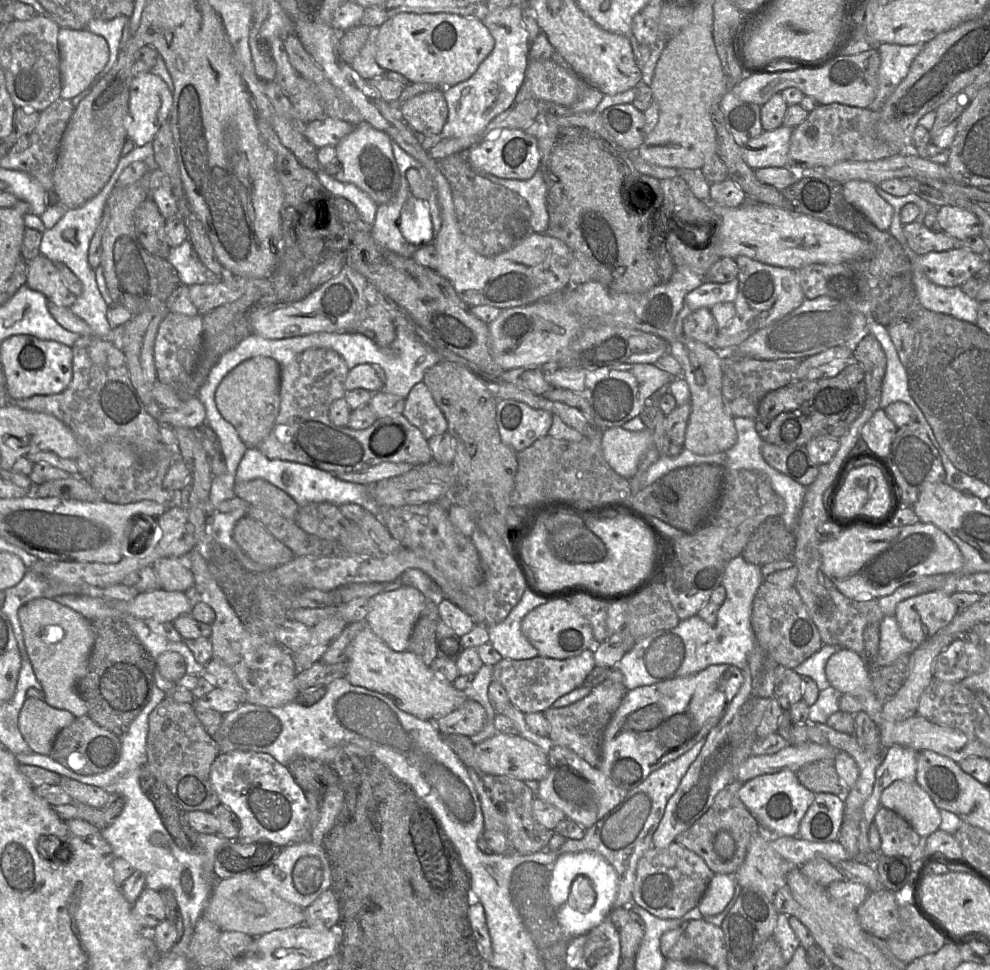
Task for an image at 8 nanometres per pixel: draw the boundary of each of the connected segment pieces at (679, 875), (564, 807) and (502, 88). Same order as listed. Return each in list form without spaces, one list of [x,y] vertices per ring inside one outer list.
[[[676,842],[664,849],[653,847],[638,861],[633,903],[662,919],[680,918],[699,905],[714,875],[699,855]]]
[[[512,703],[498,711],[510,718],[517,728],[518,735],[538,746],[547,756],[549,772],[539,781],[537,798],[560,809],[567,819],[589,829],[607,813],[618,806],[626,797],[627,791],[615,786],[599,768],[592,767],[572,750],[554,743],[548,736],[534,733],[525,722],[525,714]]]
[[[514,5],[497,9],[488,14],[482,21],[493,36],[495,46],[491,54],[480,64],[469,79],[443,89],[448,106],[448,118],[440,134],[443,139],[476,137],[478,140],[482,140],[487,126],[496,116],[511,106],[525,80],[529,63],[530,42],[529,33],[522,21],[521,6]]]

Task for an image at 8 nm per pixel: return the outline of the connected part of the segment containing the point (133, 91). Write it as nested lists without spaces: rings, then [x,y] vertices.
[[[152,71],[134,75],[129,89],[128,139],[137,147],[152,143],[168,118],[173,94]]]

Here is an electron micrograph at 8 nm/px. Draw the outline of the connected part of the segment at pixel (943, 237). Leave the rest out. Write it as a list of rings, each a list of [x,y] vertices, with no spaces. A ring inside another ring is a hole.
[[[917,221],[904,225],[903,232],[910,249],[918,255],[960,247],[961,240],[957,240],[943,231],[932,231]]]

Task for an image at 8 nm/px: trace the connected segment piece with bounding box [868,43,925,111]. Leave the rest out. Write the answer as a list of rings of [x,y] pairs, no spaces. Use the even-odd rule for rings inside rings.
[[[883,43],[877,49],[880,55],[878,85],[876,96],[869,105],[869,109],[880,111],[885,101],[896,87],[907,76],[915,57],[925,44],[897,45]]]

